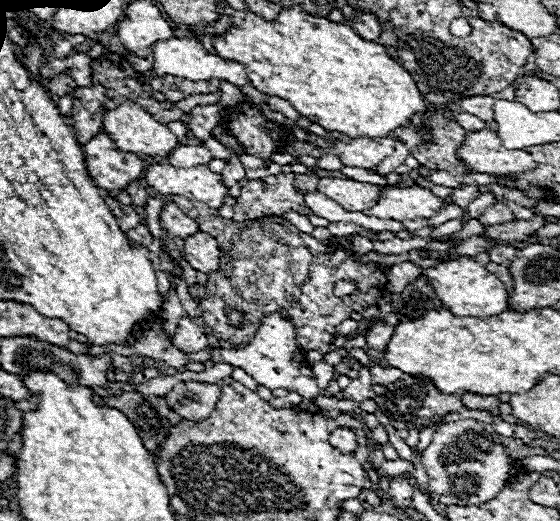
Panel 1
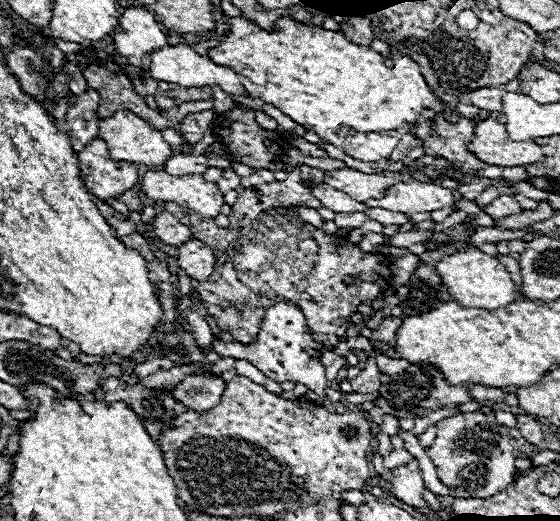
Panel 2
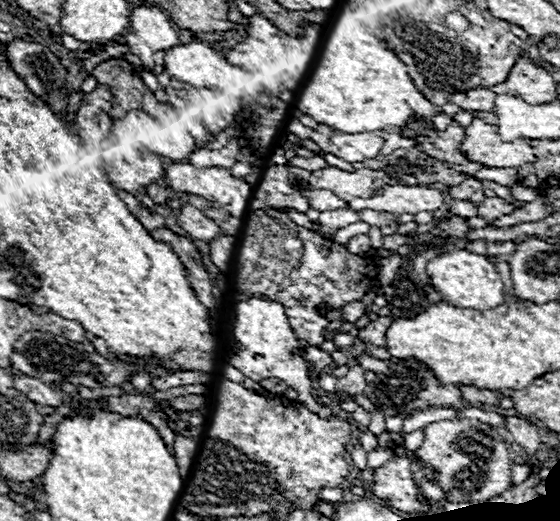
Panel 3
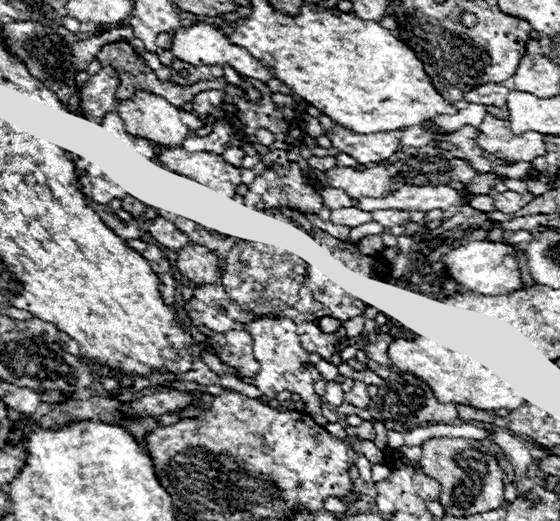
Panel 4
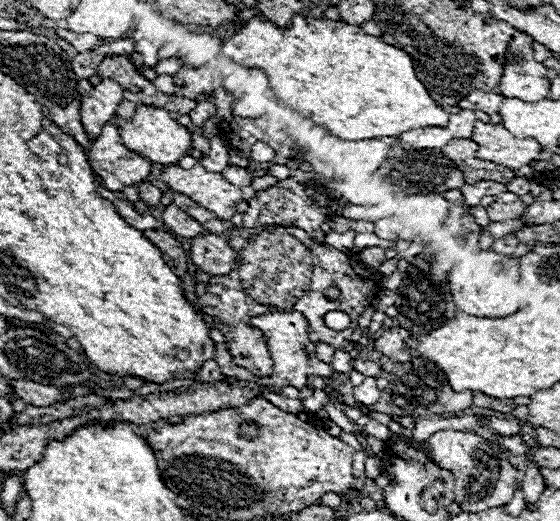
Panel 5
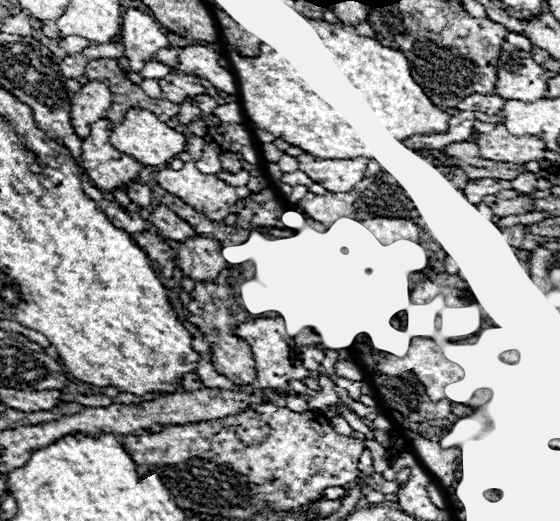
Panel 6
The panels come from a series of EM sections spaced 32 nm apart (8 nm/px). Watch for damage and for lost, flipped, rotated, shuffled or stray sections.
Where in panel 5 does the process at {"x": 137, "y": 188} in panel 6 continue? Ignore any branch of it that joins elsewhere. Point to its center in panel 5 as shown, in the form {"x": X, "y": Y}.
{"x": 151, "y": 194}

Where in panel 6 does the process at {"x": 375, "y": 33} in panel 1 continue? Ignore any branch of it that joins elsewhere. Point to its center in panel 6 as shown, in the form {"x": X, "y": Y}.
{"x": 351, "y": 11}

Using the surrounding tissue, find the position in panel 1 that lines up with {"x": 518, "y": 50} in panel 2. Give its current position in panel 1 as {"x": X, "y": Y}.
{"x": 512, "y": 58}

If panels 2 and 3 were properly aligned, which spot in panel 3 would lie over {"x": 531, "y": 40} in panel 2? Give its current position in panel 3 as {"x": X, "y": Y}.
{"x": 523, "y": 42}

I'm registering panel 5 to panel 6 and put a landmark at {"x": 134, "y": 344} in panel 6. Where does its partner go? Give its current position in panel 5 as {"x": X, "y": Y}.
{"x": 154, "y": 334}

